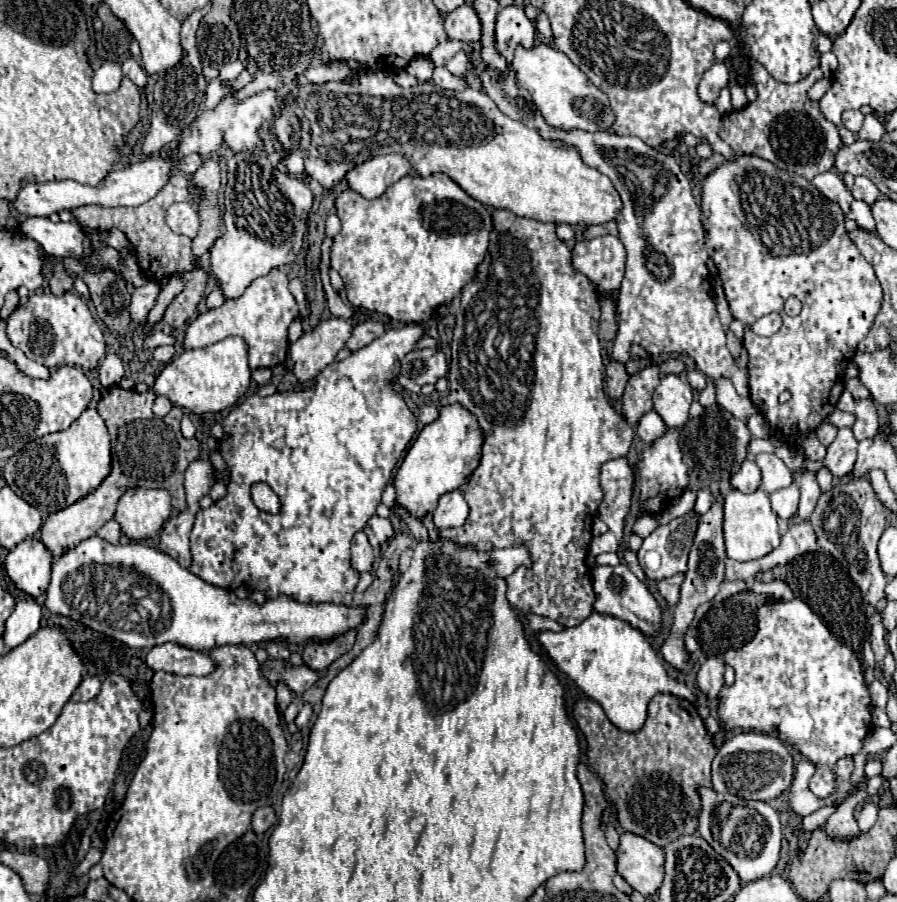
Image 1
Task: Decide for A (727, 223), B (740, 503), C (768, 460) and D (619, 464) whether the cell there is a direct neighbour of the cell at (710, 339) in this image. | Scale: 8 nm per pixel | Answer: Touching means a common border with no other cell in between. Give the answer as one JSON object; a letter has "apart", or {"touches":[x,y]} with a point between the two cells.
{"A":{"touches":[703,229]},"B":"apart","C":"apart","D":"apart"}

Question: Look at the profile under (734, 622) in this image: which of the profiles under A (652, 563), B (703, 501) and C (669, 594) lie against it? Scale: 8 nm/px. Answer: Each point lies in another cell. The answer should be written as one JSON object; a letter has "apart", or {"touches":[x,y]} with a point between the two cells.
{"A":"apart","B":"apart","C":"apart"}

